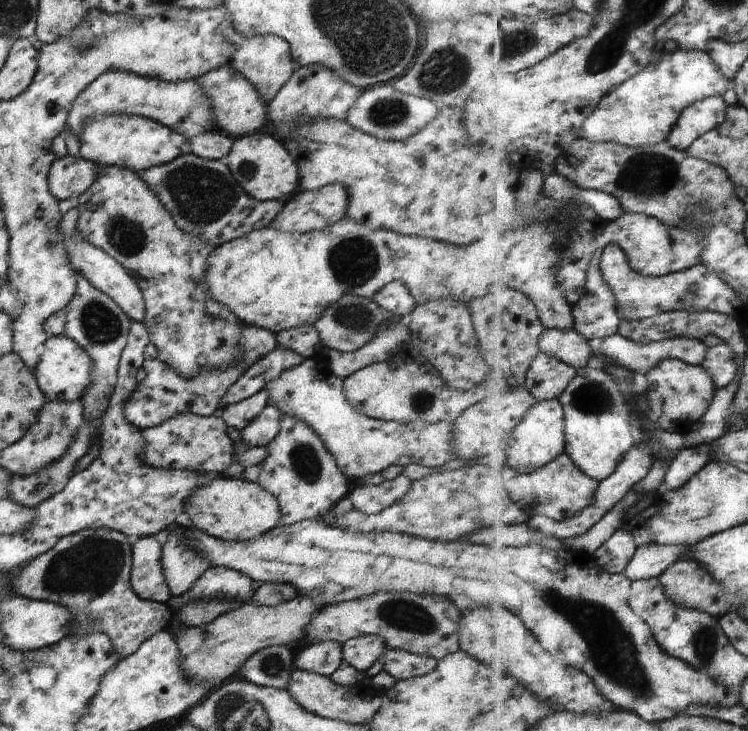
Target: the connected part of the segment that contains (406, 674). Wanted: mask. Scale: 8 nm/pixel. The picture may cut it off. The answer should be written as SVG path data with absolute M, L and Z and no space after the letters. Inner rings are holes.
M385 649L382 656L382 668L396 681L418 678L436 668L436 658L412 654L406 650Z

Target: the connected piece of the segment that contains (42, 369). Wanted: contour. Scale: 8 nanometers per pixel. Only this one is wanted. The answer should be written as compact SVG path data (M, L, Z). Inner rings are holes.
M58 335L46 339L46 348L40 357L40 362L35 366L33 374L46 400L74 402L80 400L84 390L90 386L92 370L92 361L88 353L68 336Z

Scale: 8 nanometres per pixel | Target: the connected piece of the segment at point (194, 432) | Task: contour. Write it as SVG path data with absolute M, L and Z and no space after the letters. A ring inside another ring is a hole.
M192 413L177 414L160 426L142 429L142 438L146 442L142 448L142 462L164 470L225 474L229 465L236 462L234 442L226 430L224 421L214 415L204 417Z

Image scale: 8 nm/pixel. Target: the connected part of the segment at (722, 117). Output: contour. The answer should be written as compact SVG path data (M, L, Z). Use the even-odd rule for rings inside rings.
M722 96L696 102L682 114L681 120L669 136L669 141L672 146L689 151L698 138L722 126L728 116L729 105Z

